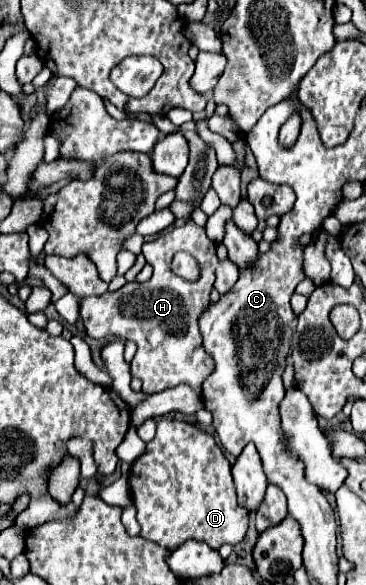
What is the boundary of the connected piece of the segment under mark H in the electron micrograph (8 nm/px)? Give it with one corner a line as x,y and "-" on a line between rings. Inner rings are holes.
186,223
170,233
160,235
156,241
148,241
142,247
142,255
154,267
154,273
144,283
126,283
118,291
106,291
98,297
80,299
80,317
86,333
94,339
116,337
122,341
134,341
138,345
136,357
132,359
132,375
142,381
144,393
158,393
176,385
200,387
204,375
212,371
212,361
202,347
202,335
198,331
198,313
210,303
210,289
214,285
214,269
218,263
216,245
208,239
204,227
-
178,251
190,253
200,269
196,281
186,281
172,271
172,257
-
152,329
164,329
164,339
152,349
148,335

